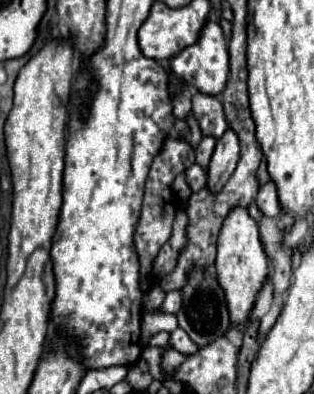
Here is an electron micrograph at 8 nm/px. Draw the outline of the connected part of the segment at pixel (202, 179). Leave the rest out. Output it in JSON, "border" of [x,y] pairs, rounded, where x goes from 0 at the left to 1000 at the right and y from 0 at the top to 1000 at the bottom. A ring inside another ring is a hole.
{"border":[[[615,416],[589,442],[596,442],[596,467],[602,467],[608,487],[634,487],[640,477],[653,477],[659,442],[646,437],[646,426],[634,426],[634,416]]]}

